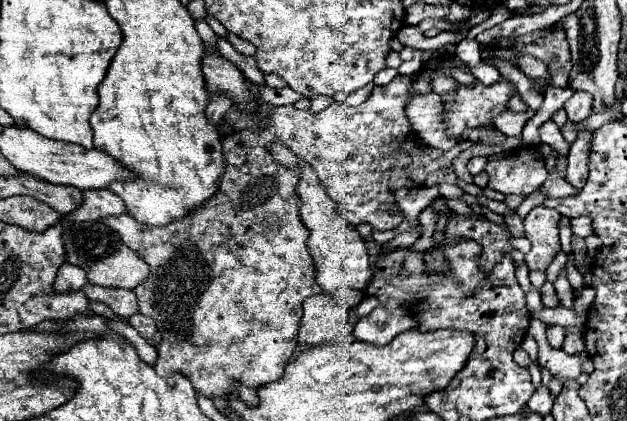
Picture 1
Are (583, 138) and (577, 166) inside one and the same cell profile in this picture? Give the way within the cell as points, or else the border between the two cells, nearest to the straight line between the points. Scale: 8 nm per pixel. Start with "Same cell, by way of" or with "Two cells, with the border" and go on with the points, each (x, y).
Same cell, by way of (576, 152)

